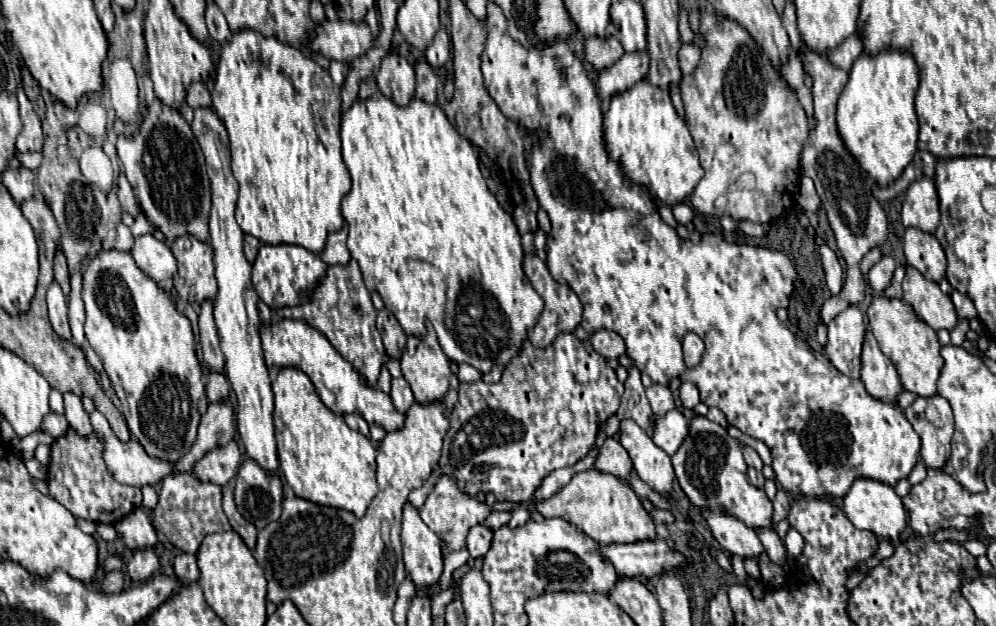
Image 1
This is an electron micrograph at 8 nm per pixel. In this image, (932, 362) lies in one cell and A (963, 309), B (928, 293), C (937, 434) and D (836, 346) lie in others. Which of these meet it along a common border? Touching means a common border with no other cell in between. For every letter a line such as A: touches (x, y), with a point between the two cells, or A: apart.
A: apart
B: touches (916, 317)
C: touches (927, 397)
D: touches (865, 320)

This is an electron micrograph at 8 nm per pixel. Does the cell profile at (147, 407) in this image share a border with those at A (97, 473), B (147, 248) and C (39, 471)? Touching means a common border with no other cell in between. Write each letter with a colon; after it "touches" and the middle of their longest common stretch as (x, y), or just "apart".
A: apart
B: touches (144, 271)
C: apart

